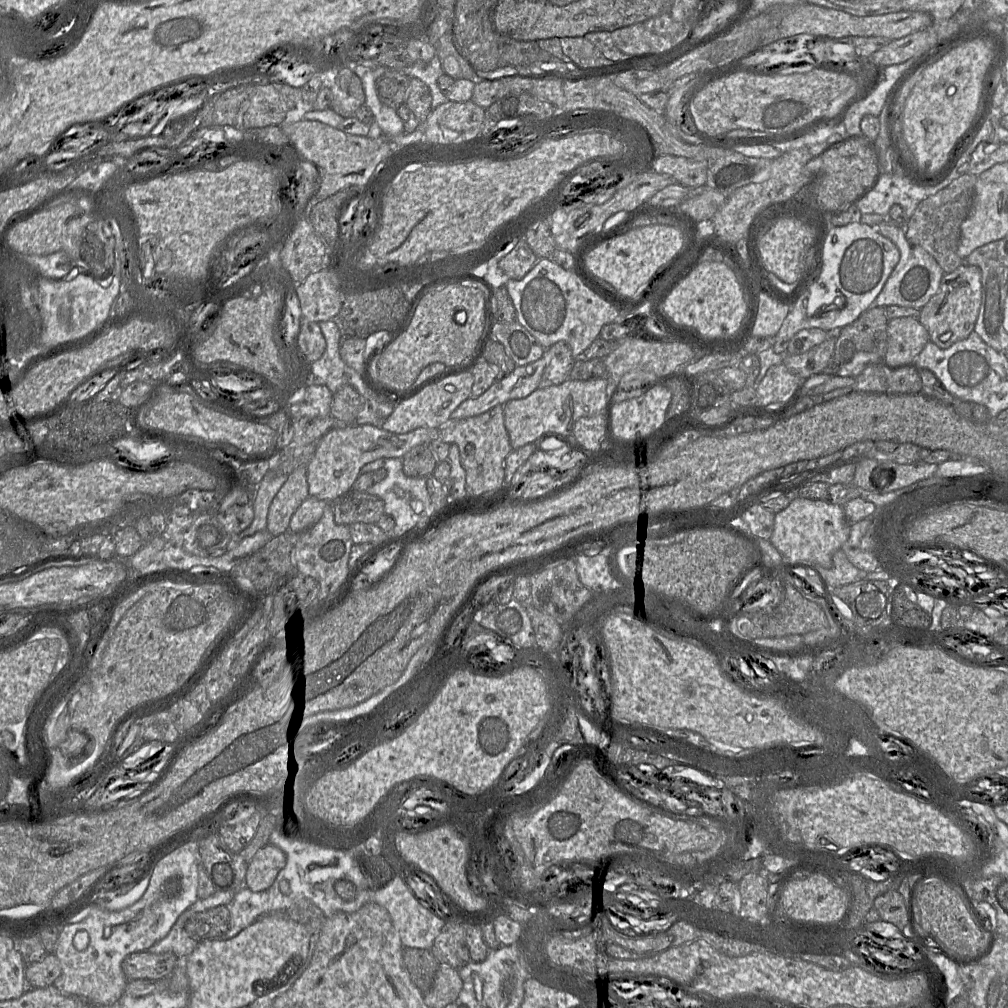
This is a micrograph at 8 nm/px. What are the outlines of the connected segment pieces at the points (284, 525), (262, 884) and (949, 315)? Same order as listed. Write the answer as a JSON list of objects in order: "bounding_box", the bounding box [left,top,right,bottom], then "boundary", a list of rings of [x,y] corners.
[{"bounding_box":[266,465,308,536],"boundary":[[[301,465],[289,474],[274,497],[268,511],[266,530],[272,536],[287,532],[293,514],[308,497],[307,465]]]},{"bounding_box":[246,845,286,892],"boundary":[[[266,845],[259,849],[246,871],[246,887],[252,892],[268,889],[286,865],[286,855],[278,847]]]},{"bounding_box":[918,263,982,349],"boundary":[[[964,263],[953,272],[945,273],[938,291],[920,309],[918,320],[927,329],[929,339],[946,349],[966,339],[974,331],[982,297],[981,269]]]}]

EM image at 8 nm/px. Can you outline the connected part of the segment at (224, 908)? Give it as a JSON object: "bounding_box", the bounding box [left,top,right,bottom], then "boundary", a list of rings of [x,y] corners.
{"bounding_box":[185,905,230,943],"boundary":[[[219,905],[194,914],[185,924],[188,936],[197,943],[218,939],[230,928],[230,911],[227,905]]]}

